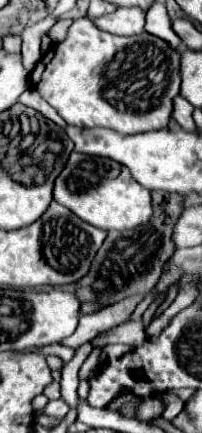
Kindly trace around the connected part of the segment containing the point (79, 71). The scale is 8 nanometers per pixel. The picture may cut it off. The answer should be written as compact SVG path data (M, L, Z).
M81 17L69 27L65 41L55 43L51 51L45 53L43 61L45 69L35 89L69 125L81 129L107 127L121 135L137 135L153 129L165 129L171 121L173 99L179 95L181 87L181 53L151 33L121 37L103 31L87 17Z

